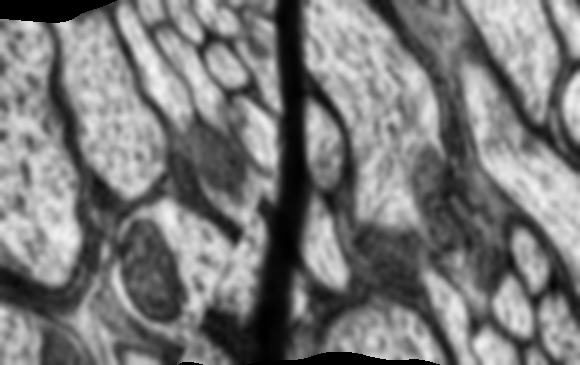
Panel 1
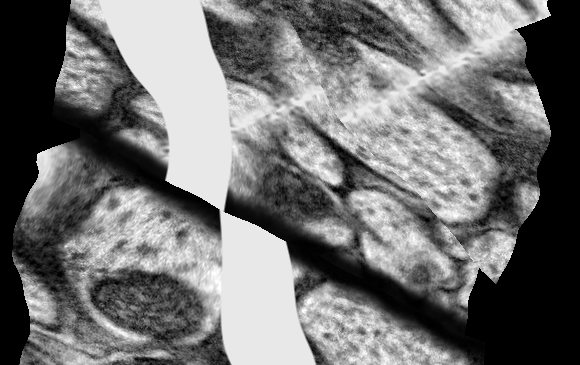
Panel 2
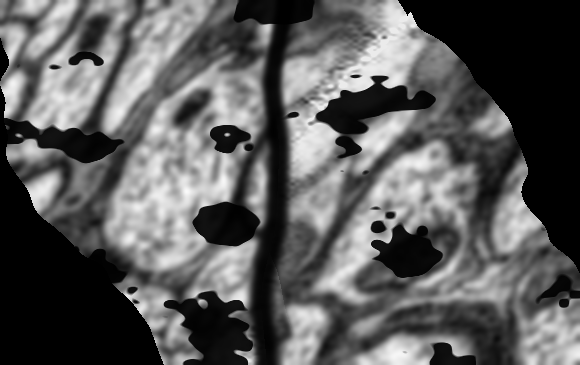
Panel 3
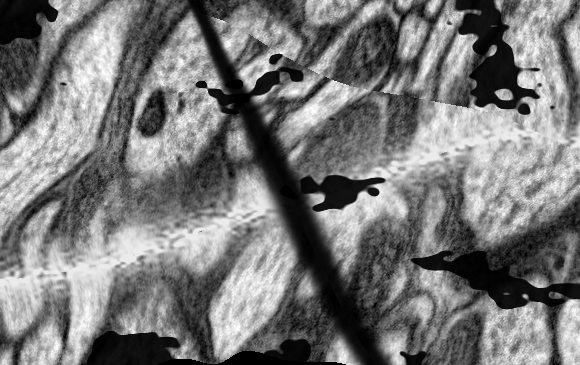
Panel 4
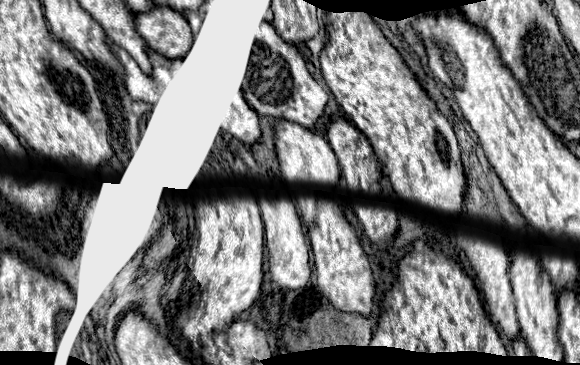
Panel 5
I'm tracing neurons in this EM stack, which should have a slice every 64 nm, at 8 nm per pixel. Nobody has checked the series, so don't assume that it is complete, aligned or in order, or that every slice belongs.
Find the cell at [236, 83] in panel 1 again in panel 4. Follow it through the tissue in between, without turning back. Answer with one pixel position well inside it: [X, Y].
[413, 31]

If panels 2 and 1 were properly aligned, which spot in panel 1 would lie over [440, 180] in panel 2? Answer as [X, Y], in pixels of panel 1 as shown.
[318, 31]

